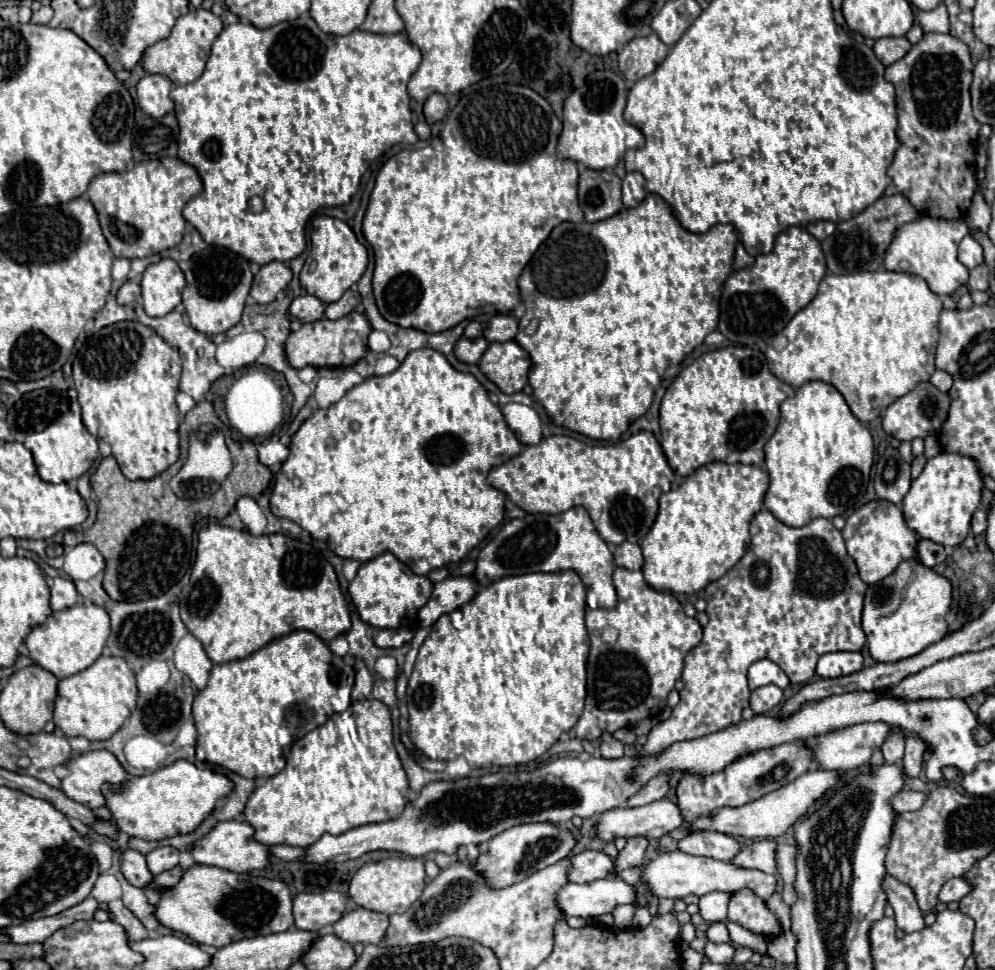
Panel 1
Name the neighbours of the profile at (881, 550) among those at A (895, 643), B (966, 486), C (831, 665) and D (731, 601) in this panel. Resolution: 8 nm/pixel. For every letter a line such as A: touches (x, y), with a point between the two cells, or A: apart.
A: touches (891, 570)
B: touches (906, 523)
C: apart
D: touches (852, 559)

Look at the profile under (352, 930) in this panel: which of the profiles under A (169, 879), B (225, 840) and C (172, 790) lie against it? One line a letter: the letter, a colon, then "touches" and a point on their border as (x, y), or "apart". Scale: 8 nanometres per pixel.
A: apart
B: apart
C: apart

